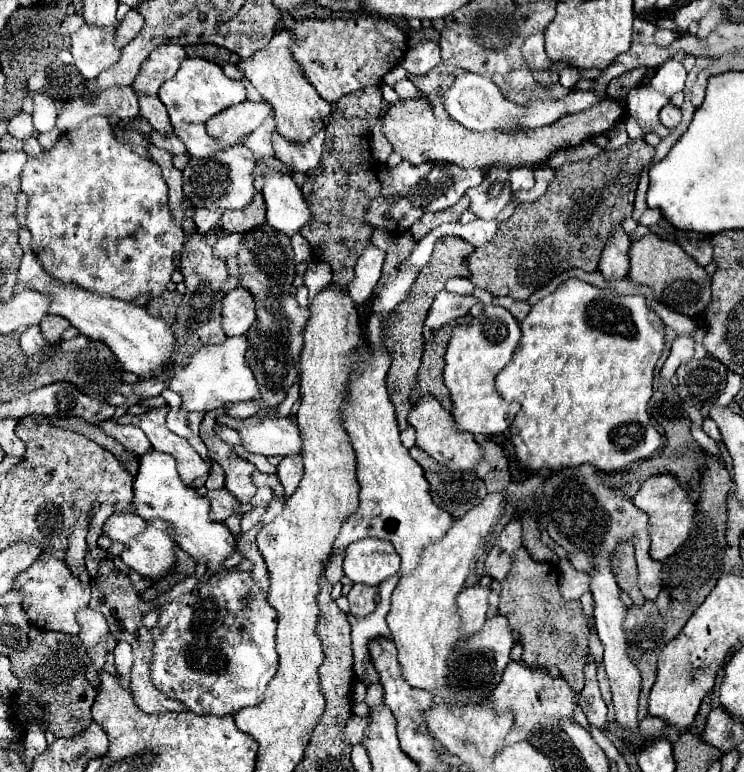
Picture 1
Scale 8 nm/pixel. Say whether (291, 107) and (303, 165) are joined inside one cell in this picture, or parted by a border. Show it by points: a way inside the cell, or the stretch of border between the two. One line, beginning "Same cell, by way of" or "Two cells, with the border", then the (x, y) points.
Two cells, with the border (275, 131), (280, 136), (283, 136), (289, 143), (302, 145), (308, 143), (308, 140), (311, 140), (312, 136), (315, 136), (318, 132), (324, 130)

